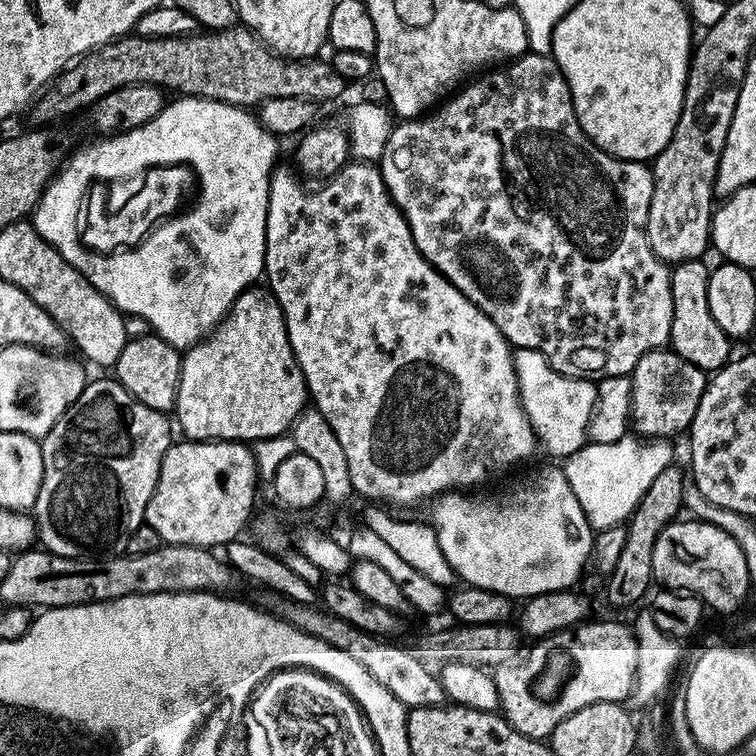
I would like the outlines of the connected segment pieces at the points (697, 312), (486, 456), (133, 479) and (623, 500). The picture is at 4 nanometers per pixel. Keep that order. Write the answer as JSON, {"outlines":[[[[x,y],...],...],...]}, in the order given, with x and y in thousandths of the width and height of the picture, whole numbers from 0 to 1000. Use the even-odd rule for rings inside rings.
{"outlines":[[[[930,343],[909,344],[888,356],[886,394],[892,399],[892,415],[886,426],[886,460],[902,474],[907,474],[907,479],[923,484],[934,495],[940,495],[963,480],[970,470],[970,451],[955,437],[955,431],[944,426],[944,415],[939,415],[939,354],[931,348]]],[[[462,214],[433,234],[425,242],[429,243],[425,249],[407,250],[402,249],[403,239],[394,231],[390,221],[366,220],[360,224],[360,233],[354,239],[357,257],[352,278],[349,327],[352,380],[376,417],[381,451],[402,496],[411,533],[423,544],[426,553],[437,558],[437,569],[442,569],[442,575],[452,590],[452,601],[458,601],[464,649],[478,651],[492,660],[488,663],[507,664],[509,668],[550,667],[554,661],[570,663],[599,648],[623,647],[619,646],[623,640],[635,640],[644,630],[667,624],[671,619],[701,607],[704,597],[710,597],[712,583],[693,540],[688,536],[688,517],[677,478],[679,462],[659,437],[659,431],[653,431],[653,426],[648,426],[648,421],[643,421],[643,415],[638,415],[638,410],[632,410],[632,405],[627,405],[627,399],[622,399],[616,389],[603,382],[556,335],[548,320],[548,310],[542,310],[542,299],[534,282],[511,251],[501,221],[492,214]]],[[[152,500],[118,501],[108,521],[103,521],[82,553],[77,553],[74,562],[53,582],[58,620],[45,681],[58,718],[54,721],[73,735],[99,741],[163,726],[169,709],[190,693],[193,669],[206,647],[214,606],[230,586],[228,566],[230,571],[229,557],[218,546],[183,532]]],[[[832,574],[817,585],[779,585],[745,610],[746,631],[754,638],[759,659],[770,669],[784,700],[803,701],[829,689],[849,653],[860,648],[860,638],[890,618],[889,593],[884,587],[888,586],[878,579],[851,582]]]]}

